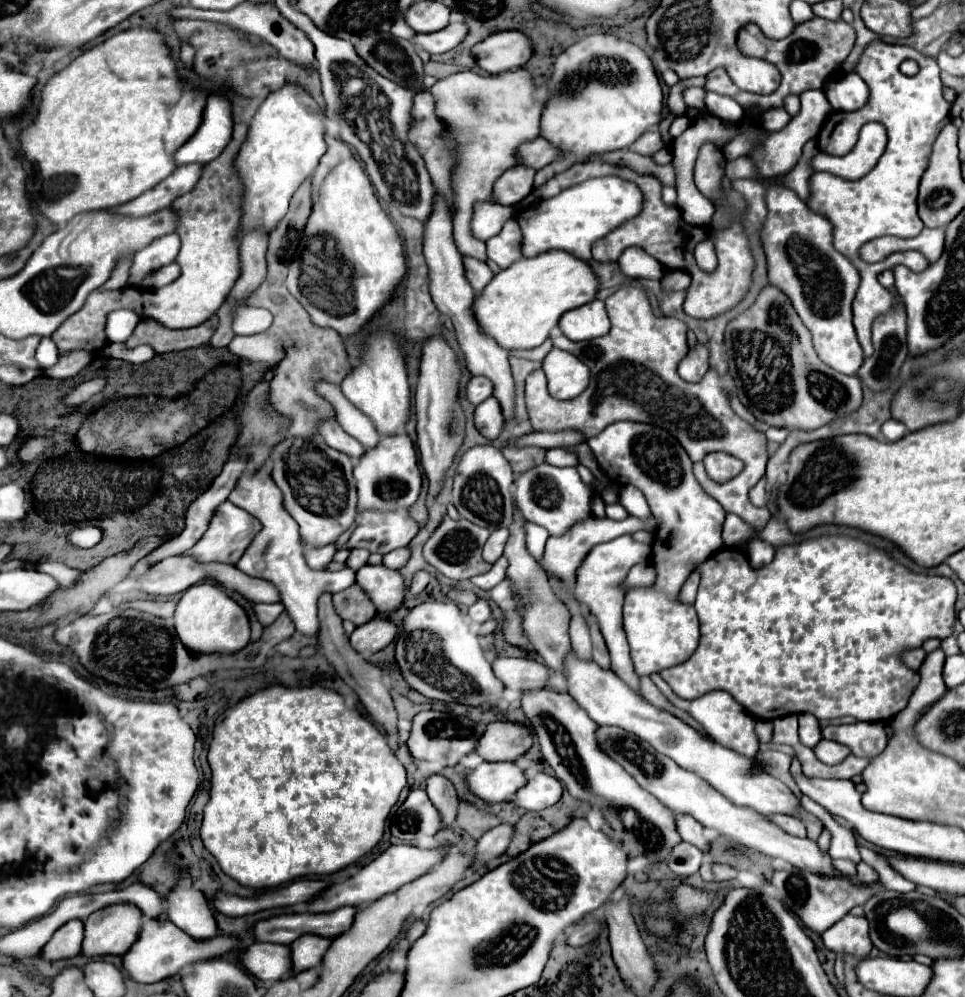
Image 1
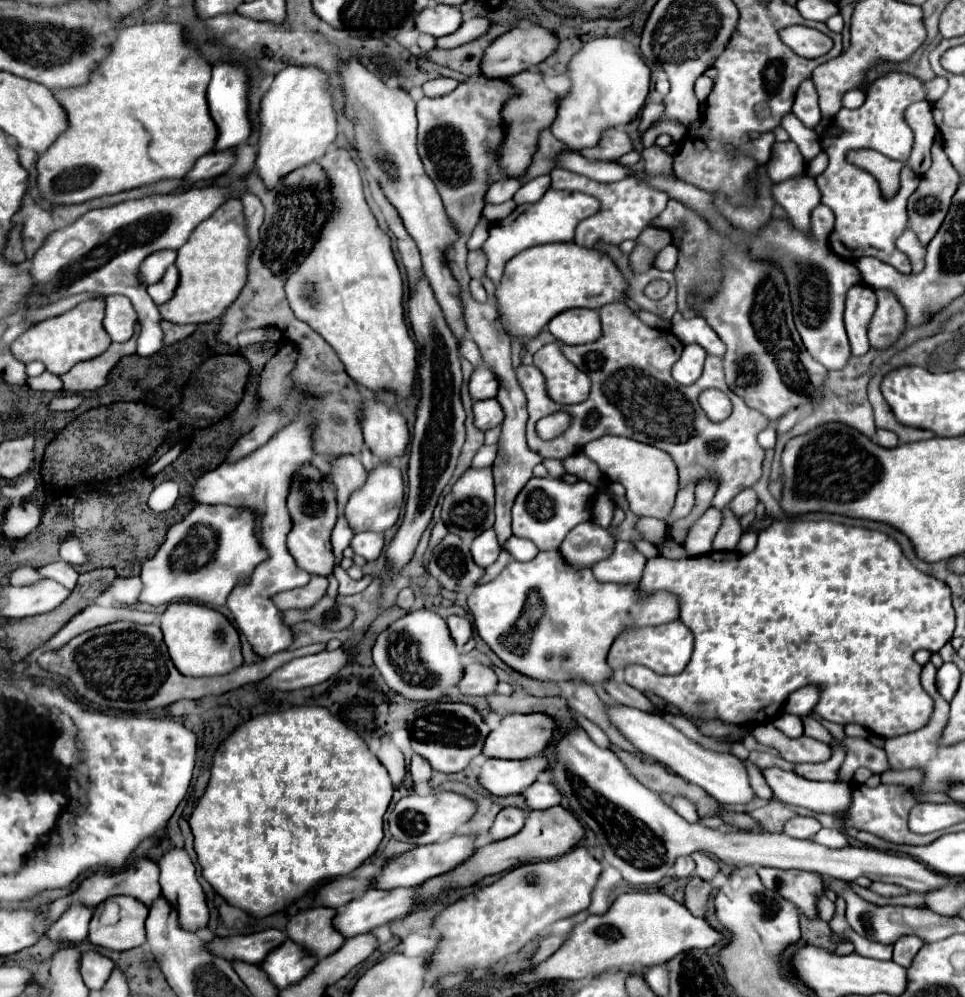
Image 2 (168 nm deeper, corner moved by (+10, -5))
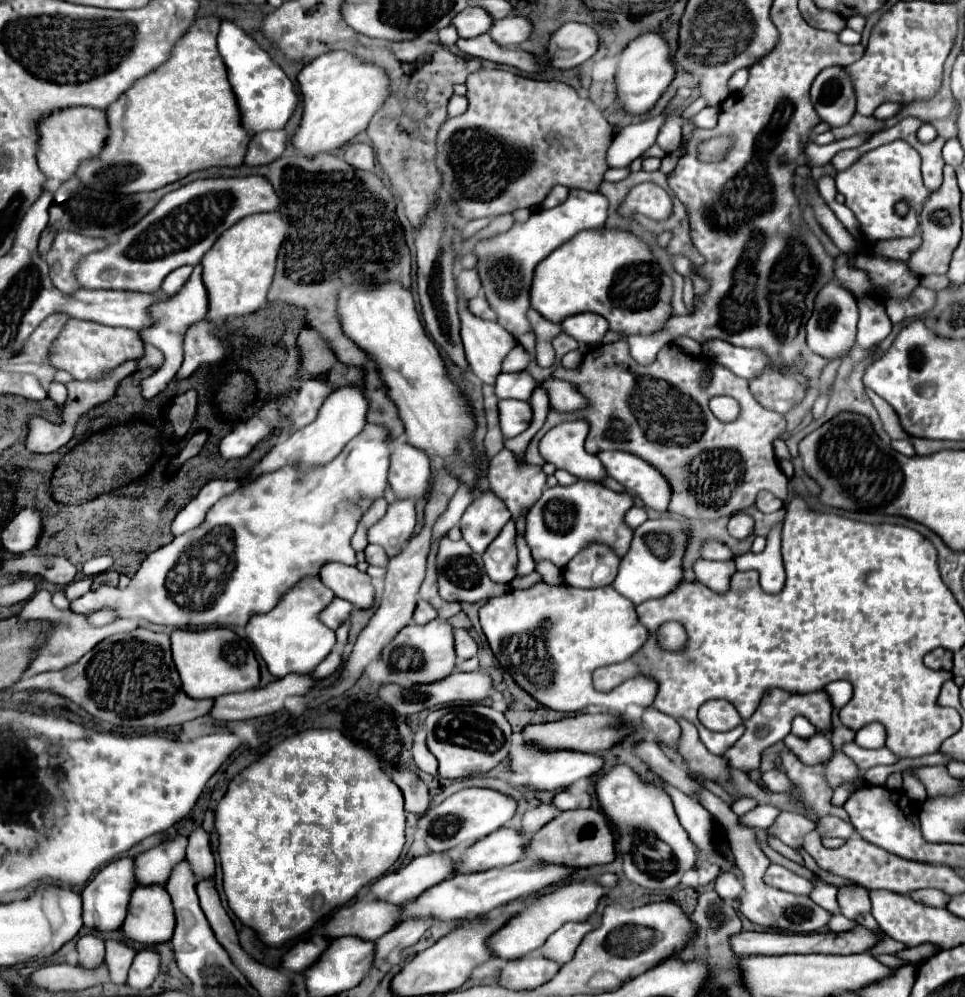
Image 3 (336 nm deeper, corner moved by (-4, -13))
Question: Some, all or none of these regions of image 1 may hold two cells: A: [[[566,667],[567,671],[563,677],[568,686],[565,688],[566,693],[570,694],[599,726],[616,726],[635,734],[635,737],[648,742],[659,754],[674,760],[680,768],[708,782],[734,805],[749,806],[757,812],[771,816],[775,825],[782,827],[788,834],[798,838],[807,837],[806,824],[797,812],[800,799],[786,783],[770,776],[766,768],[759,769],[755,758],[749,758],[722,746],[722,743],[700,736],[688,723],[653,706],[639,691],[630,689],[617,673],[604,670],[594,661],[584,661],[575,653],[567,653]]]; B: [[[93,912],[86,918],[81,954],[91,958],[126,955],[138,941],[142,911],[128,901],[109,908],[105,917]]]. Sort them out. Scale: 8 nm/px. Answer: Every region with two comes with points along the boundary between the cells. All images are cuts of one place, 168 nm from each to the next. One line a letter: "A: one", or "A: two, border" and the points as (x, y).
A: two, border (770, 815), (781, 812), (798, 816)
B: one

